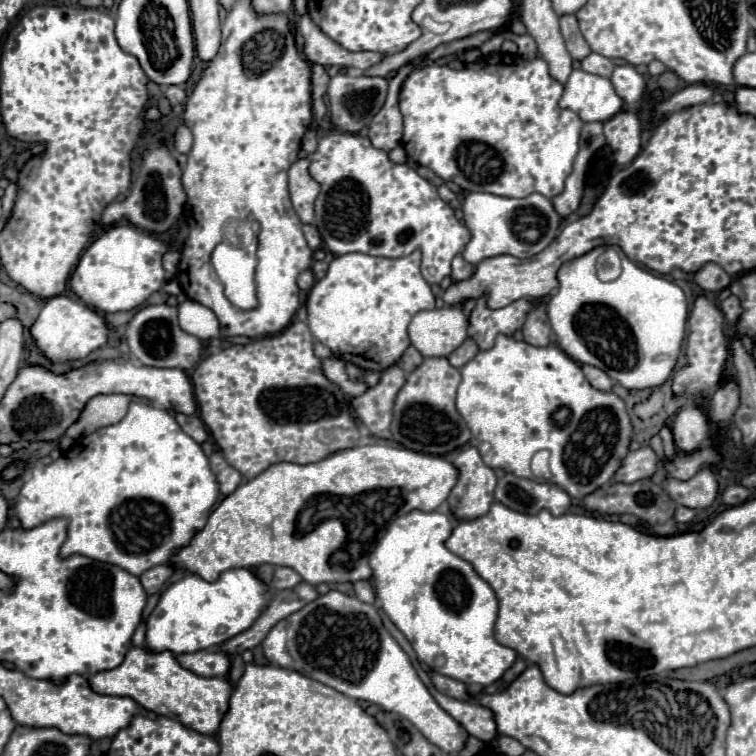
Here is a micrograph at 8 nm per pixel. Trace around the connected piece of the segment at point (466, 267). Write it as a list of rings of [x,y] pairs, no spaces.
[[[457,254],[457,258],[453,258],[451,262],[451,278],[469,278],[471,274],[473,274],[473,266],[465,262],[461,254]]]

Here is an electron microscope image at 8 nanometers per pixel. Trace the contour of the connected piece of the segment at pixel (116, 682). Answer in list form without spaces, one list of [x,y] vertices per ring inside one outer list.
[[[131,646],[125,654],[125,660],[113,668],[103,670],[89,678],[91,686],[99,694],[111,696],[129,696],[137,700],[147,710],[173,718],[183,726],[213,736],[219,730],[221,718],[229,710],[229,696],[231,696],[231,682],[227,678],[203,678],[179,666],[171,652],[149,652],[145,648]]]

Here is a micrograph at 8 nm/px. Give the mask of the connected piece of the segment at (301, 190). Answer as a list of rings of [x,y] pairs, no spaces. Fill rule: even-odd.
[[[299,158],[291,168],[289,168],[289,194],[293,208],[301,222],[311,224],[313,222],[313,202],[319,194],[319,184],[313,182],[309,174],[309,160]]]

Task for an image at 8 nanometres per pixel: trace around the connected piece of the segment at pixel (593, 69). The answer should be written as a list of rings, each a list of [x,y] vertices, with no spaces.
[[[593,52],[593,54],[589,54],[587,58],[581,60],[581,68],[585,72],[589,72],[589,74],[597,74],[597,76],[609,78],[611,72],[613,72],[613,68],[615,68],[615,64],[613,64],[613,60],[609,60],[609,58]]]

